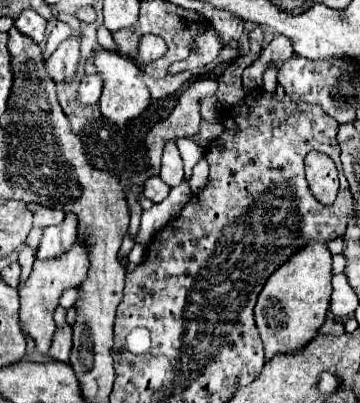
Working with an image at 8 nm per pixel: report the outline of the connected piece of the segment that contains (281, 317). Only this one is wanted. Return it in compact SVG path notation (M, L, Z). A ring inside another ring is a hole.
M311 241L293 253L265 283L255 305L255 323L259 327L265 357L271 359L275 353L297 353L303 349L319 331L329 311L333 293L333 255L327 245Z

